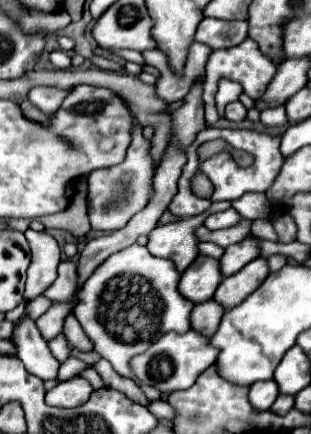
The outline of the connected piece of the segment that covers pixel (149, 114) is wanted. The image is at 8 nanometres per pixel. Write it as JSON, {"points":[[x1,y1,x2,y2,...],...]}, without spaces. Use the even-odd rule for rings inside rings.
{"points":[[81,70,81,84,93,84,93,86,103,86,103,88,113,90,115,94,125,98,131,114,137,118,137,122,141,126,151,126,155,130,155,134,151,138,151,158,153,158,153,164,157,168,161,158,163,158,163,152,165,152,165,148,169,144,169,138,171,138,171,116,173,116,173,112,169,110,169,102,157,98,155,86,141,82,137,76,105,72,105,70]]}

